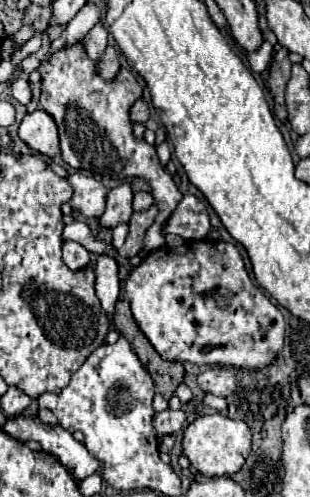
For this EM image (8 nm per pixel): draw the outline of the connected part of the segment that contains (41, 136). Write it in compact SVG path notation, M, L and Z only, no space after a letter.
M39 109L33 113L27 113L23 121L19 123L19 137L37 153L55 157L59 155L59 137L57 137L57 127L51 115L47 111Z

